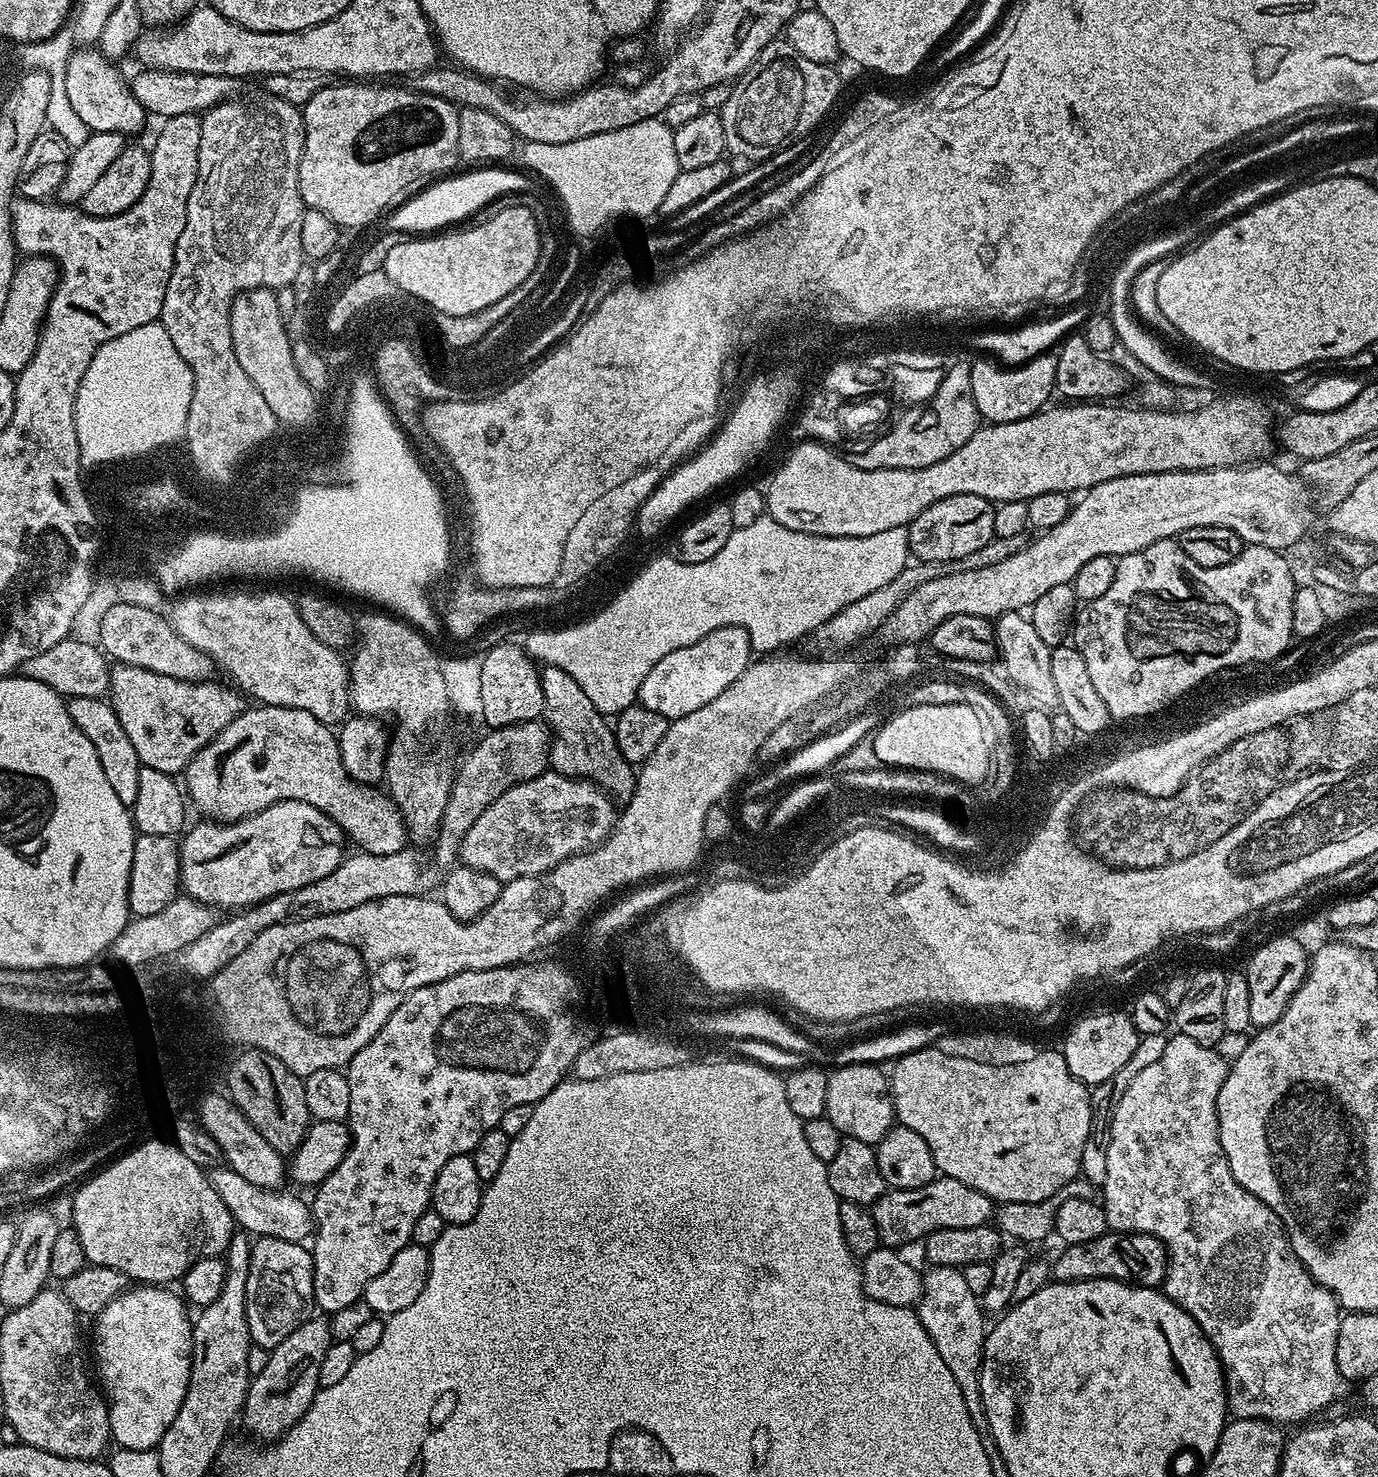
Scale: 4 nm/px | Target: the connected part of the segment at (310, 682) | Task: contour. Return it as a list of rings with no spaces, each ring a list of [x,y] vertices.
[[[232,588],[229,592],[204,591],[208,590],[192,590],[169,599],[172,601],[162,608],[163,615],[190,646],[202,650],[202,654],[212,659],[213,665],[224,667],[232,675],[231,683],[245,697],[253,696],[256,699],[253,701],[260,704],[306,710],[306,714],[314,714],[314,718],[329,726],[339,725],[349,715],[350,681],[345,657],[330,646],[322,646],[322,642],[310,634],[293,597],[280,592],[243,592],[240,588]]]

